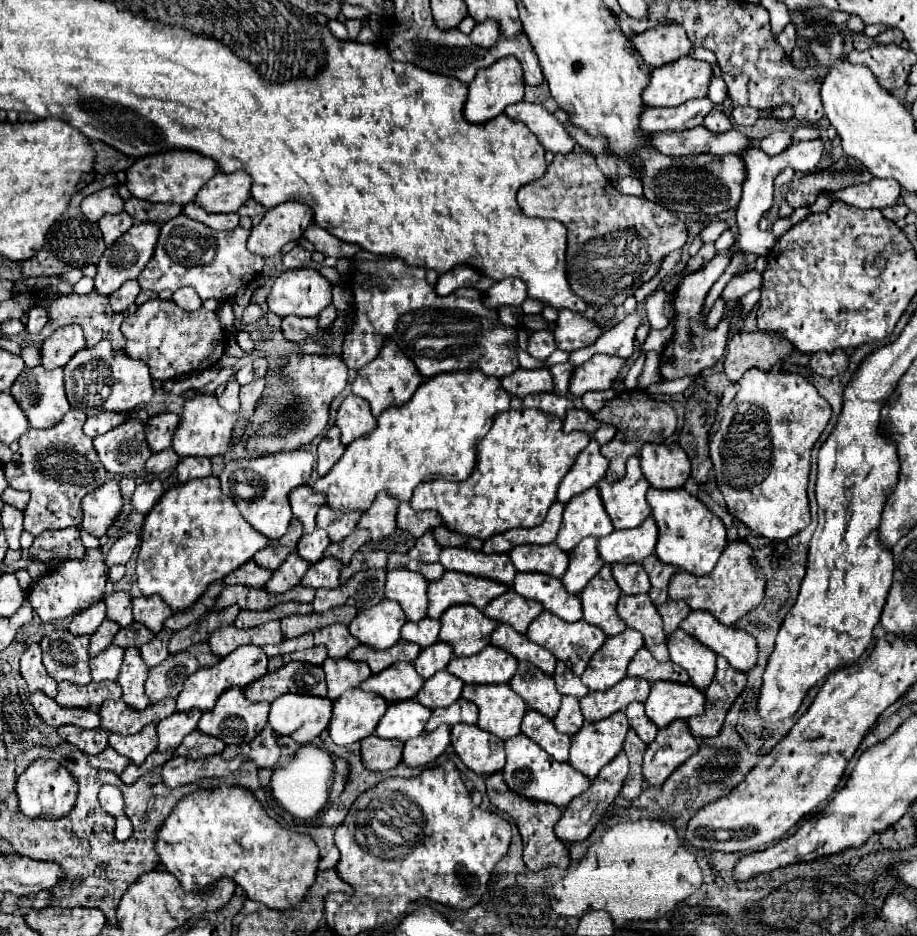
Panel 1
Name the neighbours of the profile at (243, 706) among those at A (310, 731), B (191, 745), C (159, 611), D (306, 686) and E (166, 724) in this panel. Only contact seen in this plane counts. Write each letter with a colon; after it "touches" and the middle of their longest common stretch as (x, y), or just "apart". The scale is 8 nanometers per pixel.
A: touches (268, 713)
B: touches (212, 735)
C: apart
D: touches (256, 700)
E: touches (199, 719)

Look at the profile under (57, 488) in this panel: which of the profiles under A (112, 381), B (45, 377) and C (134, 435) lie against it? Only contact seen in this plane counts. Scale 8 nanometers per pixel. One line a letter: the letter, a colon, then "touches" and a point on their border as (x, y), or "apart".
A: touches (79, 410)
B: touches (52, 426)
C: touches (99, 459)

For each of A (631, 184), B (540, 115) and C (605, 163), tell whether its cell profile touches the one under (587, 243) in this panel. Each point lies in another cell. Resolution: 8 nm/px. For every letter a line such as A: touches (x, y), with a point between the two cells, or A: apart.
A: touches (624, 194)
B: touches (563, 153)
C: touches (601, 171)

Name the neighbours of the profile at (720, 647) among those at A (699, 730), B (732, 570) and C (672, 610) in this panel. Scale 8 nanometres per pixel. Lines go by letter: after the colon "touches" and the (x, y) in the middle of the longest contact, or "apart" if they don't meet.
A: touches (731, 664)
B: touches (713, 616)
C: touches (685, 617)

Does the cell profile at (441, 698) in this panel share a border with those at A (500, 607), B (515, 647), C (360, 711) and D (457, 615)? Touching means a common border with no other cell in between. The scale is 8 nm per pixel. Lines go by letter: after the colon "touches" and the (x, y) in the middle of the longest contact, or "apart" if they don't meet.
A: apart
B: apart
C: apart
D: apart

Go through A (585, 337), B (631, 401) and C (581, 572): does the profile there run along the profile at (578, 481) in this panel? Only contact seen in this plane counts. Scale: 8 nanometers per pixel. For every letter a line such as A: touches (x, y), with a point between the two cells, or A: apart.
A: apart
B: touches (606, 459)
C: apart

